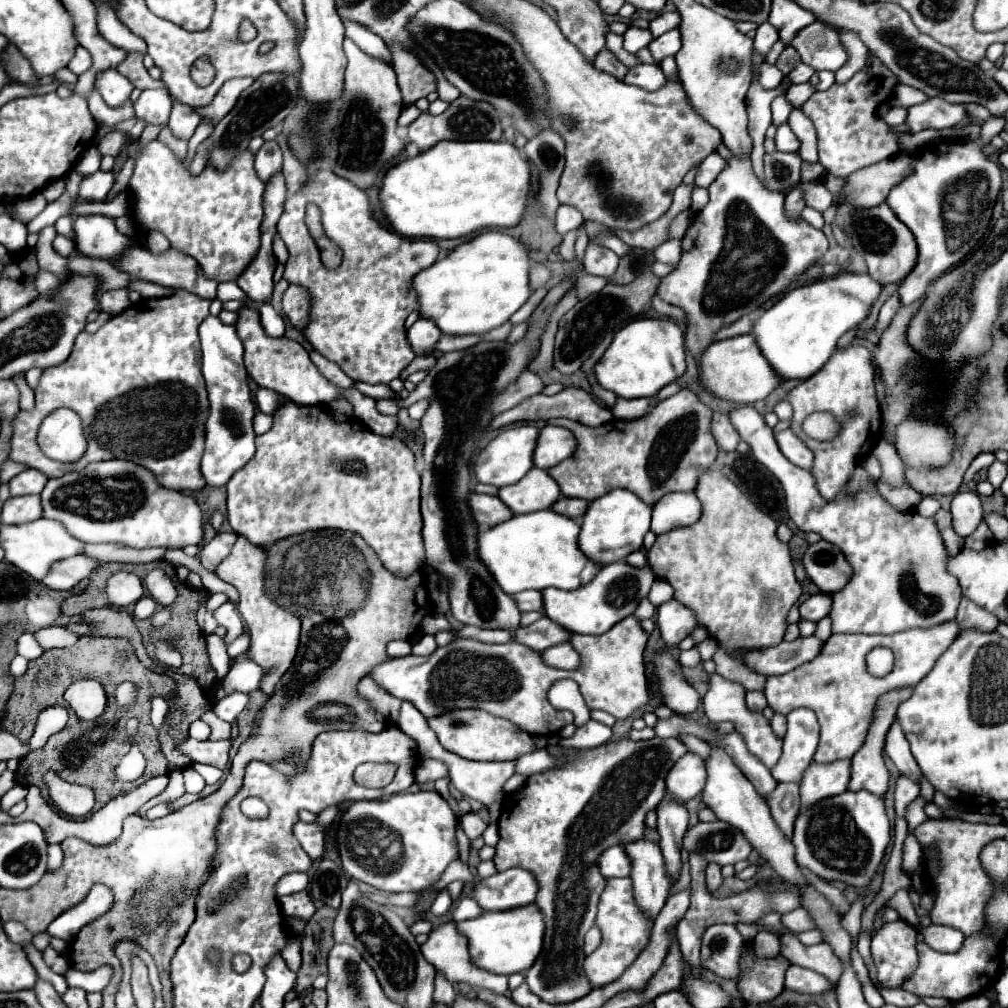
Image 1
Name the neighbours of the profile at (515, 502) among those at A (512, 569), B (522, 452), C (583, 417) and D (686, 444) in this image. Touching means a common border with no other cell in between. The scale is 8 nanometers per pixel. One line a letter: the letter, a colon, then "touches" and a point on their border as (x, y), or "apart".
A: touches (532, 512)
B: touches (519, 480)
C: apart
D: touches (556, 481)

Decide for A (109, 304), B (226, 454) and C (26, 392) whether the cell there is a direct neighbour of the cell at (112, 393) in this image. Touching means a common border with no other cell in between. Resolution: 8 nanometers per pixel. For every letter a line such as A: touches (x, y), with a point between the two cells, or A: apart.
A: touches (122, 311)
B: touches (207, 397)
C: touches (33, 403)

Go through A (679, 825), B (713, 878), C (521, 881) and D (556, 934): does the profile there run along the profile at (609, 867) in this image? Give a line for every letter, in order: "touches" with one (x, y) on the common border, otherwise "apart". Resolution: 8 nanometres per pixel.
A: apart
B: apart
C: apart
D: touches (599, 858)

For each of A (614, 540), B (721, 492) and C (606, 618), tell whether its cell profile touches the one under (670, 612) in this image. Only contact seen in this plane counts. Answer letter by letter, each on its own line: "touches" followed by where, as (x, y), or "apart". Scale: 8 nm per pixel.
A: apart
B: touches (688, 608)
C: apart

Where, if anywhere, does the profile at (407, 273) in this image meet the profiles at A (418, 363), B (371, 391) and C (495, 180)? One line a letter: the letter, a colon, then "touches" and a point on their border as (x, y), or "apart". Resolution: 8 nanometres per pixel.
A: touches (406, 366)
B: touches (370, 383)
C: touches (410, 237)

